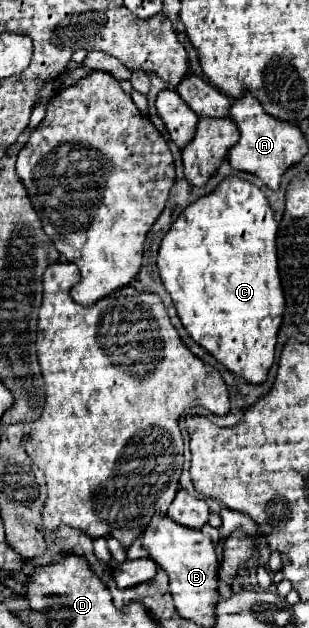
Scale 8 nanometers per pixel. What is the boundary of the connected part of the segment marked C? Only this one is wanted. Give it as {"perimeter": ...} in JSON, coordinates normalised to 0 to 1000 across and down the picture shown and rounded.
{"perimeter":[[[744,280],[731,283],[686,309],[647,315],[641,322],[615,325],[583,344],[576,350],[557,357],[557,363],[537,369],[524,389],[518,389],[518,398],[511,398],[511,430],[518,430],[518,439],[524,439],[524,449],[544,462],[544,468],[557,471],[557,481],[563,481],[563,490],[576,497],[576,506],[583,513],[595,516],[602,529],[621,535],[621,541],[634,548],[647,548],[673,564],[686,564],[725,586],[738,586],[751,596],[770,596],[783,599],[796,608],[809,611],[848,611],[861,608],[867,602],[867,589],[880,586],[887,580],[887,557],[893,557],[893,538],[900,538],[900,525],[906,525],[906,516],[913,516],[913,503],[919,503],[919,465],[913,465],[913,452],[906,452],[906,436],[900,436],[900,408],[893,408],[893,373],[900,373],[900,354],[893,354],[893,344],[887,344],[887,334],[874,331],[854,306],[770,283],[770,280]]]}

